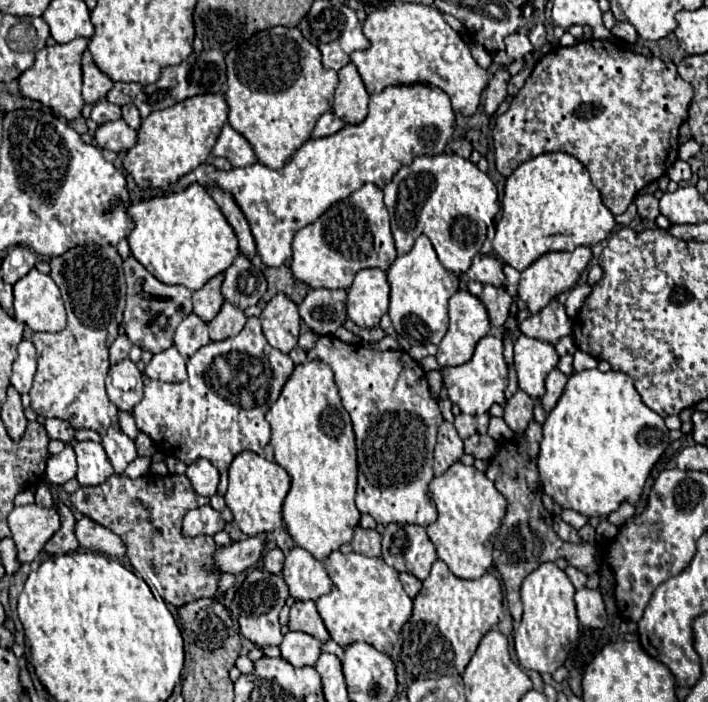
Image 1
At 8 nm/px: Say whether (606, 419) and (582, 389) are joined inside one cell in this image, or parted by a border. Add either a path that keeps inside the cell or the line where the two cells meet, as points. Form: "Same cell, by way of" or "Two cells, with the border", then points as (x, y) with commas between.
Same cell, by way of (597, 404)

